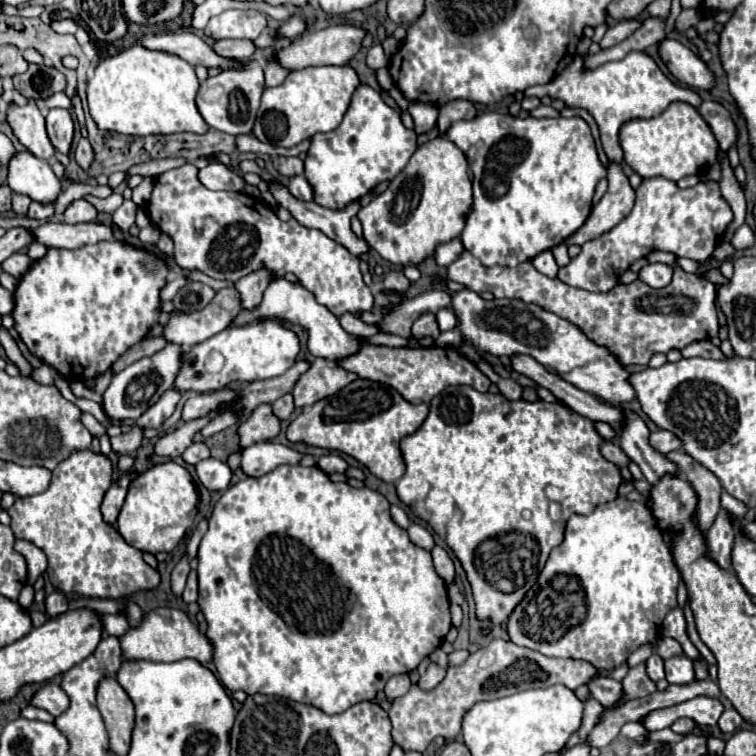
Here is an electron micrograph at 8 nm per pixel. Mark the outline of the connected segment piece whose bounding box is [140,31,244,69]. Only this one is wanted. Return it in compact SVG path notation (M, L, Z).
M184 31L184 33L162 33L162 35L148 35L140 39L140 43L148 49L160 49L174 53L188 61L190 65L204 65L204 67L218 67L218 69L242 69L242 61L218 55L212 45L202 41L198 35Z

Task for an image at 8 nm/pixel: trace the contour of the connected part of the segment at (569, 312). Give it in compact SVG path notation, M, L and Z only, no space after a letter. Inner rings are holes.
M464 251L448 267L448 279L462 283L476 293L490 291L496 299L508 297L540 305L542 309L548 309L572 321L574 325L580 325L580 329L584 329L584 333L588 333L592 341L608 345L608 349L612 349L612 353L616 353L616 357L620 357L624 365L648 365L654 353L684 349L692 341L712 339L718 335L714 283L702 279L698 273L686 273L680 267L674 269L674 279L664 289L652 289L644 281L636 279L630 285L618 283L608 293L590 293L538 273L530 261L522 263L520 271L502 265L486 267L472 253Z

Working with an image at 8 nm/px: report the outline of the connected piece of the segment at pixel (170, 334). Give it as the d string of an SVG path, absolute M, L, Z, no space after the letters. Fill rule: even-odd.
M220 289L202 311L170 313L170 323L164 327L164 337L168 343L192 347L228 329L240 311L242 299L238 289Z

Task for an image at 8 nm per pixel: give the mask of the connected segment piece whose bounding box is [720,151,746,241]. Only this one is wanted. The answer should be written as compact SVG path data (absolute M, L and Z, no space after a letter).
M720 151L720 159L722 159L720 191L722 191L724 199L730 203L732 211L734 211L734 219L728 225L726 235L724 235L724 239L730 241L732 235L734 235L734 231L744 223L744 217L746 217L746 201L744 201L744 193L742 193L742 189L740 189L740 185L738 185L738 181L736 181L736 177L734 177L734 173L732 173L732 169L730 169L730 165L728 165L728 161L726 161L726 157L724 157L722 151Z

